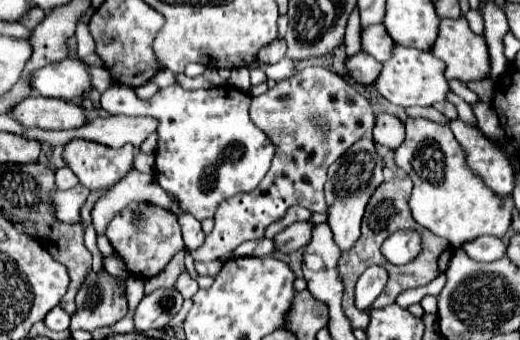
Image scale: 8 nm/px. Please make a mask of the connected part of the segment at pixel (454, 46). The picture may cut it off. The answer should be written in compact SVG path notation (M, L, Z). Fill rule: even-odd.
M443 17L439 21L439 35L431 47L431 53L437 55L437 59L441 59L445 63L447 79L461 79L463 83L467 83L467 81L483 79L489 73L489 53L487 53L485 37L475 35L469 29L465 17L461 17L461 19L445 19Z

